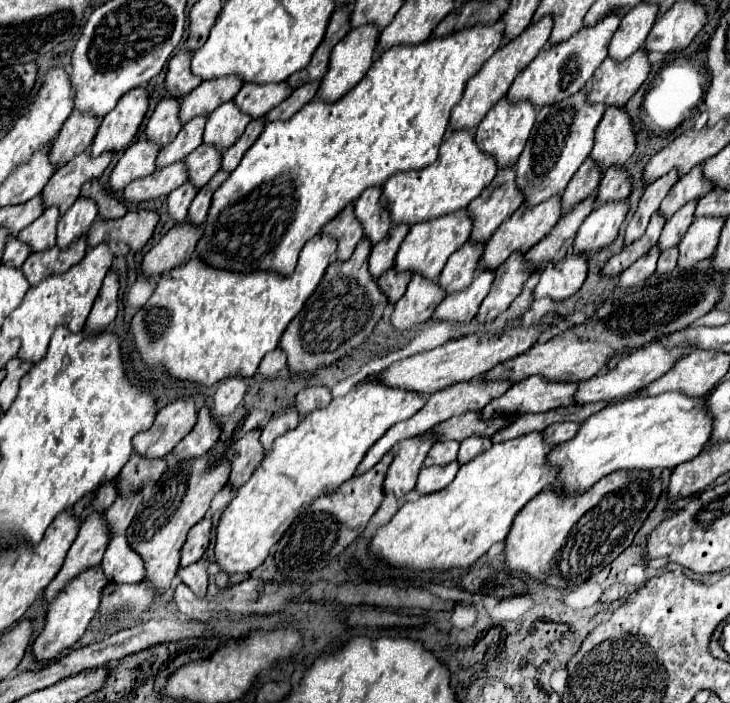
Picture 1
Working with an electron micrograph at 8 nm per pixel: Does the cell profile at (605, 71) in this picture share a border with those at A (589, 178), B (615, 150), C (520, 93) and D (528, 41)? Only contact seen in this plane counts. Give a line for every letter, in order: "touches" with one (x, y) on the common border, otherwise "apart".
A: apart
B: touches (616, 104)
C: touches (595, 70)
D: apart

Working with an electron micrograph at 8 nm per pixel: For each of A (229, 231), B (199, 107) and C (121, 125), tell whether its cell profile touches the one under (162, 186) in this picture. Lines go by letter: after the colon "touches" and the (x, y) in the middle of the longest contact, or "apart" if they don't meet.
A: apart
B: apart
C: apart

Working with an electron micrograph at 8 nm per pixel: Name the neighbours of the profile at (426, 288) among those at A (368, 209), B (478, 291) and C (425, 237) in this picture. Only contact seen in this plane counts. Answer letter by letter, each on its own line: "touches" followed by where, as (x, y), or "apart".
A: apart
B: touches (438, 305)
C: touches (424, 276)

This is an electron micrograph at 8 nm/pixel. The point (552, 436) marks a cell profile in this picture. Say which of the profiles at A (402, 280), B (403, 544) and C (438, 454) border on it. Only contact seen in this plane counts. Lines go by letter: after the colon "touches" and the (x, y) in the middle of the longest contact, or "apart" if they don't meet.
A: apart
B: touches (545, 440)
C: apart

